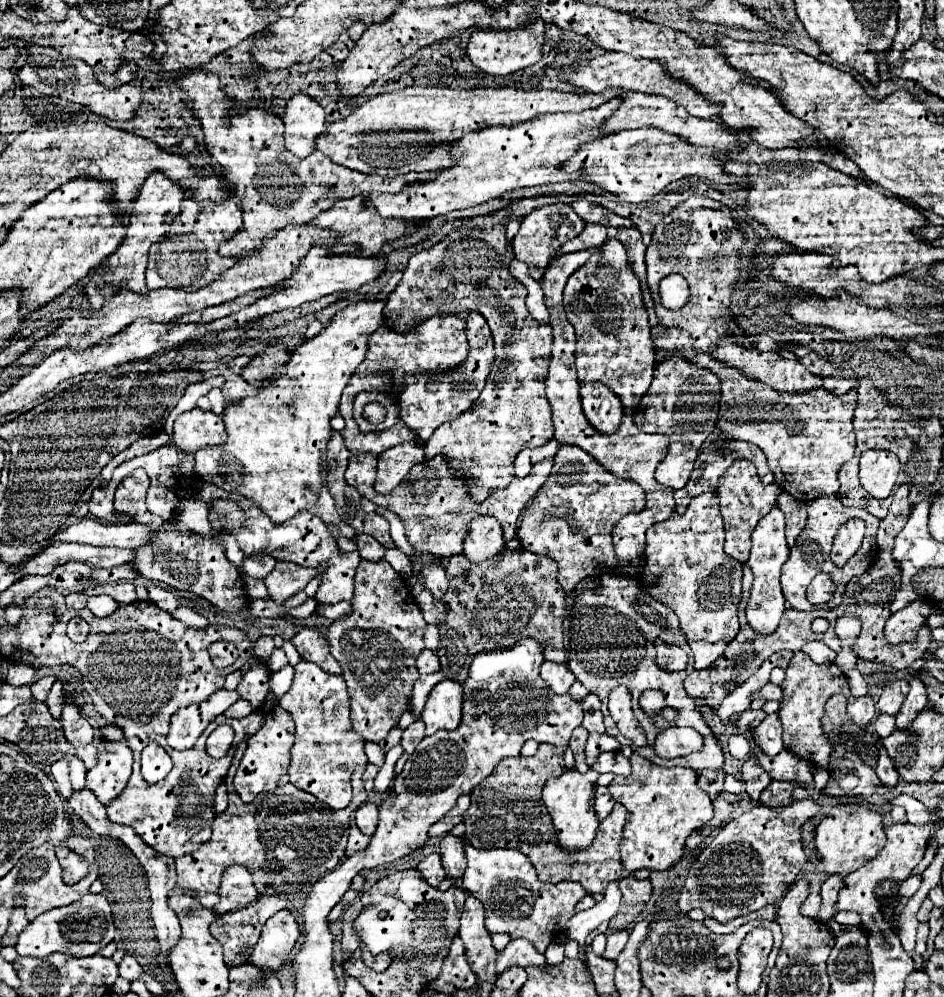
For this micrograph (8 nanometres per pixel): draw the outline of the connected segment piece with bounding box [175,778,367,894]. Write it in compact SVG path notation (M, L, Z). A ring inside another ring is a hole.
M359 778L353 782L351 804L343 810L331 810L325 802L319 802L313 794L299 790L293 784L275 788L273 792L263 792L251 804L245 804L237 796L229 798L227 810L217 814L213 820L211 840L203 842L199 850L175 858L177 888L183 894L215 893L225 868L231 864L245 866L251 872L255 886L261 882L291 884L291 876L295 874L325 874L337 868L339 860L345 856L349 818L355 814L357 806L365 802L367 790Z

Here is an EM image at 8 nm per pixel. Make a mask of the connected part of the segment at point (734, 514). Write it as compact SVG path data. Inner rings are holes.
M735 460L727 472L723 474L723 478L719 480L717 486L717 496L719 496L719 504L721 504L721 516L725 522L725 552L739 560L739 562L747 562L749 558L749 548L751 548L751 534L757 526L757 522L771 510L771 504L777 502L777 496L781 494L779 486L777 488L765 488L759 482L757 470L753 462L747 460Z

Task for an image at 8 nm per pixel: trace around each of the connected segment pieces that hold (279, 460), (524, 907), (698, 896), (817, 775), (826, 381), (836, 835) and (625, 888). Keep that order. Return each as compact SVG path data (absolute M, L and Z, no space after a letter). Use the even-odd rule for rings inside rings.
M375 298L375 300L351 302L347 308L339 310L339 312L333 316L333 320L329 322L329 326L325 326L315 338L305 340L303 344L299 344L299 346L291 352L291 360L289 360L289 364L287 364L287 372L285 372L279 380L273 380L267 388L263 388L263 390L261 390L257 396L253 396L253 398L247 398L247 400L243 398L243 400L237 400L237 402L229 402L229 404L225 406L225 412L223 412L223 420L225 420L225 426L227 426L227 442L225 442L223 446L205 446L203 450L197 450L197 454L195 454L195 462L197 462L195 472L197 472L197 476L199 476L201 480L205 480L205 482L217 484L219 488L223 488L223 490L227 490L227 492L241 492L241 494L245 494L247 498L257 500L257 504L263 508L263 512L265 512L273 522L285 522L285 520L289 520L295 512L299 512L299 510L309 510L309 512L313 512L315 516L323 518L325 524L329 524L329 522L339 524L339 532L341 532L345 538L355 538L353 526L351 526L351 524L345 524L339 512L329 510L329 508L321 508L321 504L317 504L317 500L319 500L319 490L321 490L321 486L323 486L323 468L325 468L327 440L331 438L329 420L331 420L331 418L335 416L335 412L337 412L337 406L339 406L339 398L341 398L343 388L347 386L347 382L349 382L351 376L355 374L355 368L365 360L367 338L369 338L369 334L373 334L373 332L381 326L381 322L383 322L383 308L385 308L385 300L377 300L377 298Z
M463 838L467 854L467 870L463 874L463 888L479 898L485 906L485 926L493 932L509 932L511 938L527 938L539 952L565 930L565 922L575 914L575 904L587 894L579 882L547 884L539 882L535 866L525 854L511 848L479 850Z
M805 798L781 808L759 804L727 822L691 864L685 886L679 892L677 910L687 914L693 908L701 908L705 916L717 922L729 922L737 916L781 902L787 888L807 864L799 828L817 814L819 806L815 800Z
M811 764L811 770L813 770L813 778L815 778L815 792L821 794L823 788L827 786L829 772L827 772L823 766L817 766L817 764Z
M825 376L823 378L823 388L829 388L829 392L833 392L833 394L845 394L855 386L857 386L857 378L855 376L849 376L849 378Z
M847 802L833 806L831 814L825 816L817 830L815 830L815 846L819 850L821 862L817 864L817 872L825 874L849 874L869 860L873 860L881 848L885 846L885 828L883 828L883 816L867 804L859 802Z
M625 876L619 882L621 888L621 908L619 912L611 918L609 928L611 930L625 930L631 926L631 922L635 922L635 918L643 912L645 904L651 898L651 880L635 880L633 876Z

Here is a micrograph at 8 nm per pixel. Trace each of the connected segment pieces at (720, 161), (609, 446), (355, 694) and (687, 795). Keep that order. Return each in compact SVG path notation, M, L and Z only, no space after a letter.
M639 128L639 130L625 130L617 134L609 134L605 138L593 140L583 144L575 156L571 156L563 168L569 172L585 170L585 178L603 186L607 192L617 194L623 202L645 202L657 192L665 190L667 184L679 180L683 176L705 176L713 182L731 184L739 182L741 178L731 176L723 170L725 160L729 154L739 154L747 146L753 144L751 130L731 130L737 136L737 144L729 146L727 150L707 150L699 146L691 146L691 142L683 142L683 138L675 138L663 130L655 128Z
M591 248L591 250L581 250L581 252L575 252L575 254L557 254L553 260L551 260L551 266L547 266L543 278L541 278L541 288L543 288L543 294L545 294L545 306L551 314L551 328L553 329L553 352L551 352L551 364L549 364L549 376L545 380L545 386L547 386L547 400L551 404L551 410L553 410L553 424L555 424L555 438L559 444L575 444L579 448L583 448L585 452L589 452L603 468L609 468L611 474L615 476L621 476L621 478L629 478L633 482L637 482L643 492L645 492L645 498L647 498L647 508L655 514L655 520L657 522L663 522L667 520L673 512L675 512L675 502L673 502L673 490L669 486L663 486L655 480L655 468L659 466L659 462L663 462L663 458L667 456L667 438L663 434L645 434L641 432L631 414L625 414L623 422L619 424L619 430L615 434L599 434L599 430L595 430L585 414L583 414L583 408L579 406L579 380L577 380L577 370L575 370L575 360L573 360L573 354L575 354L575 332L573 332L573 326L571 322L565 318L565 310L563 310L563 288L565 288L565 282L567 278L579 268L583 266L589 256L593 254L593 250L597 248Z
M361 560L355 574L355 594L351 600L351 612L345 618L335 620L327 628L327 640L331 646L331 654L343 666L343 678L349 688L351 698L351 724L353 730L365 738L367 742L379 744L391 728L397 726L401 712L407 708L407 700L411 696L413 684L419 678L415 668L415 656L423 650L423 632L425 632L425 618L415 604L411 590L407 588L405 580L393 570L393 566L385 560L367 562Z
M637 752L631 756L631 774L627 778L615 776L613 784L609 784L611 796L621 802L627 808L627 824L623 830L623 840L621 840L621 862L625 870L635 872L641 868L649 870L667 870L673 864L677 864L683 856L685 850L685 838L691 834L691 830L701 828L705 822L713 818L713 806L711 798L699 790L697 786L697 772L689 768L663 768L647 758L639 756Z

